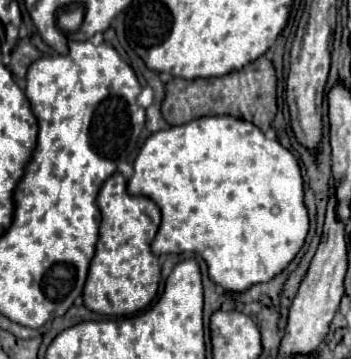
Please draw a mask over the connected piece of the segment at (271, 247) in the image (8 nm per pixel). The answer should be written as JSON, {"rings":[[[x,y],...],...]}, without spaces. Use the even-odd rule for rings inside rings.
{"rings":[[[223,115],[223,117],[201,117],[201,119],[195,119],[191,123],[185,123],[185,125],[177,125],[177,127],[169,127],[169,129],[157,131],[141,147],[141,151],[139,151],[135,163],[133,163],[133,169],[135,169],[135,173],[133,173],[133,177],[127,183],[127,191],[131,195],[143,195],[143,197],[153,199],[159,205],[161,215],[163,215],[161,227],[159,227],[157,237],[153,241],[153,245],[151,245],[153,253],[155,255],[187,253],[187,251],[199,253],[207,261],[207,265],[209,265],[211,281],[215,281],[217,285],[221,285],[229,293],[243,293],[243,291],[251,289],[257,283],[271,281],[275,275],[279,275],[295,259],[295,255],[303,247],[305,237],[309,233],[309,215],[307,215],[307,207],[303,203],[303,177],[301,177],[301,169],[299,169],[297,159],[279,141],[267,139],[261,133],[259,127],[255,127],[253,123],[247,123],[243,119],[235,119],[235,117],[229,117],[229,115]]]}

